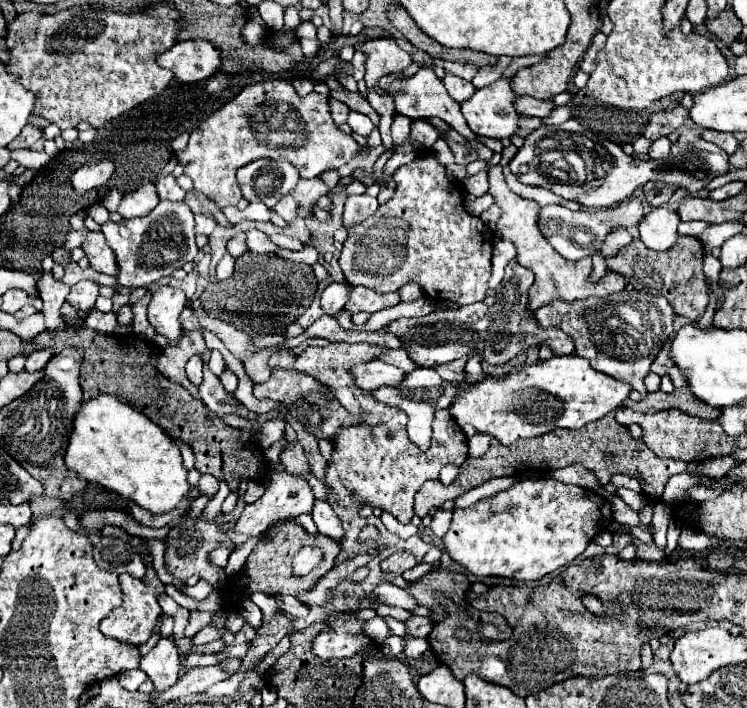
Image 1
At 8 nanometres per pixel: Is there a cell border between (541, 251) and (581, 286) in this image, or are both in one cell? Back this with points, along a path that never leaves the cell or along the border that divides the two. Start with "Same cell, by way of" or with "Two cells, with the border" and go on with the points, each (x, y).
Same cell, by way of (559, 273)

